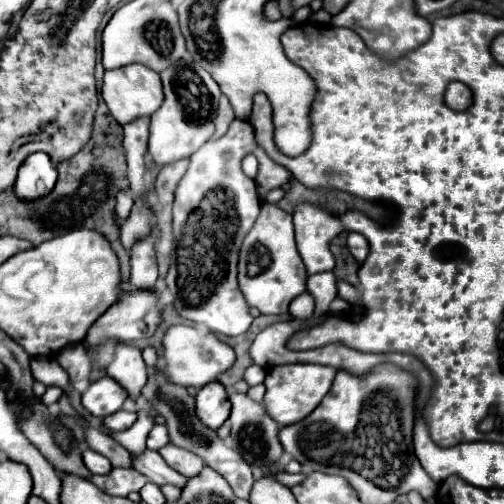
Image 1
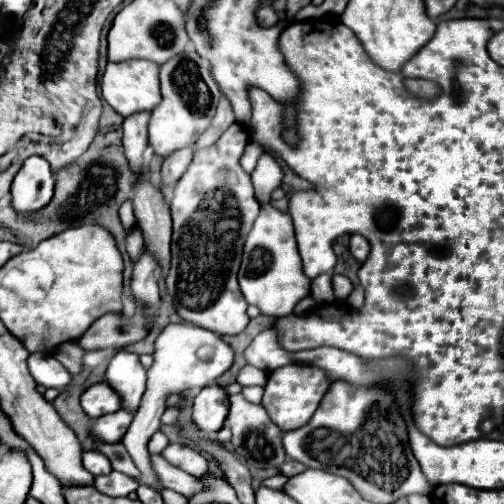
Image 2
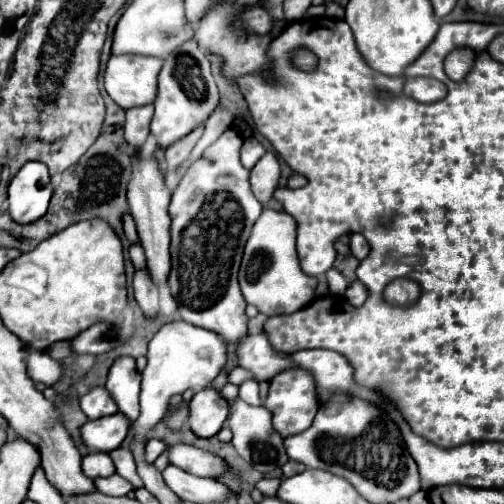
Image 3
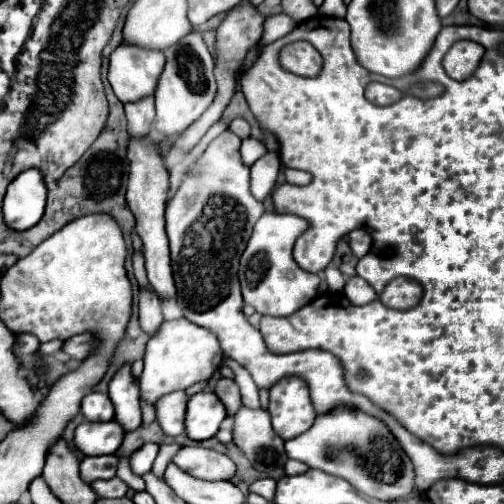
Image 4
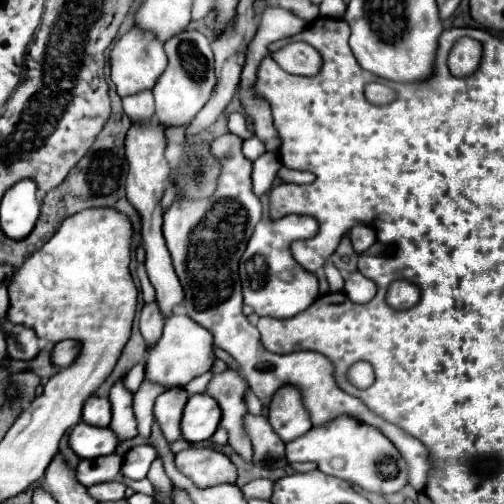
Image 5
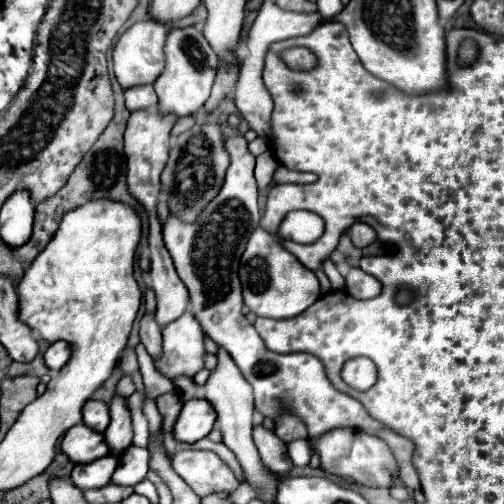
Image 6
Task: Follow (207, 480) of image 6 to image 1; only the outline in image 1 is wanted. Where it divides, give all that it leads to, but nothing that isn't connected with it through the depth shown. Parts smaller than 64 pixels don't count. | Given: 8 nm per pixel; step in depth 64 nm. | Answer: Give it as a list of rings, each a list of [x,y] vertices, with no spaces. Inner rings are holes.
[[[166,444],[164,448],[158,450],[158,454],[166,460],[166,464],[170,468],[174,468],[176,472],[180,472],[186,478],[196,476],[204,468],[204,462],[200,460],[200,456],[184,450],[184,448],[176,448],[174,444]]]

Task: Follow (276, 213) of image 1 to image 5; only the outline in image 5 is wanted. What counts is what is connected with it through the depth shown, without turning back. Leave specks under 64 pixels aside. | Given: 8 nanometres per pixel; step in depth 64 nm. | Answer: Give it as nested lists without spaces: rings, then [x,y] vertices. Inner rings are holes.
[[[288,214],[278,220],[264,218],[256,224],[248,248],[240,258],[240,280],[244,290],[244,304],[252,306],[258,316],[292,318],[318,298],[318,278],[296,264],[290,254],[290,244],[294,240],[304,240],[306,236],[314,236],[316,232],[318,222],[310,216],[300,214]]]

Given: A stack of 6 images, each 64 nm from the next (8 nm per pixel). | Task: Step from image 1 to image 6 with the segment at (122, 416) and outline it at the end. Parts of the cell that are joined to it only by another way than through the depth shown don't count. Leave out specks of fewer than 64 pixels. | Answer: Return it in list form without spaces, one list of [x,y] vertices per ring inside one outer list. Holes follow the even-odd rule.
[[[76,424],[66,432],[66,436],[62,440],[62,450],[76,464],[94,462],[110,452],[104,434],[94,432],[86,424]]]

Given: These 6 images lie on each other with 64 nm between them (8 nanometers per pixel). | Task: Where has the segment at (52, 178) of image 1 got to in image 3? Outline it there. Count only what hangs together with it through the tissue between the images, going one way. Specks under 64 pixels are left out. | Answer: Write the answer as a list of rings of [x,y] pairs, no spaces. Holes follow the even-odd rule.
[[[26,162],[8,186],[8,212],[18,224],[30,224],[44,216],[52,196],[48,166],[42,162]]]

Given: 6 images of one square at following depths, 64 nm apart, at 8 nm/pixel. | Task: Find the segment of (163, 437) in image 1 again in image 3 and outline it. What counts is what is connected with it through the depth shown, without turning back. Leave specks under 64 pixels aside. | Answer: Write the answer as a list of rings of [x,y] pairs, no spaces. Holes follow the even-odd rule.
[[[158,438],[148,440],[148,444],[146,444],[146,460],[154,462],[164,450],[166,450],[166,442],[164,440],[158,440]]]

